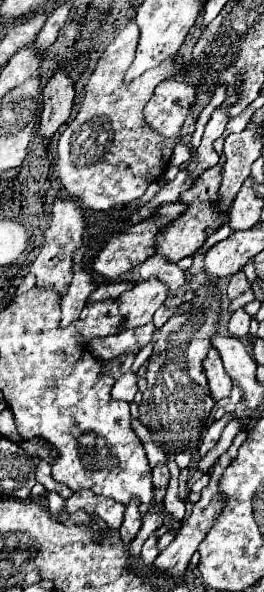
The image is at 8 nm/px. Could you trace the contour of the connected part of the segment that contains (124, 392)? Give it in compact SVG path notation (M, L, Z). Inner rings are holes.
M133 370L125 372L113 386L113 398L133 402L133 396L137 394L137 376Z

